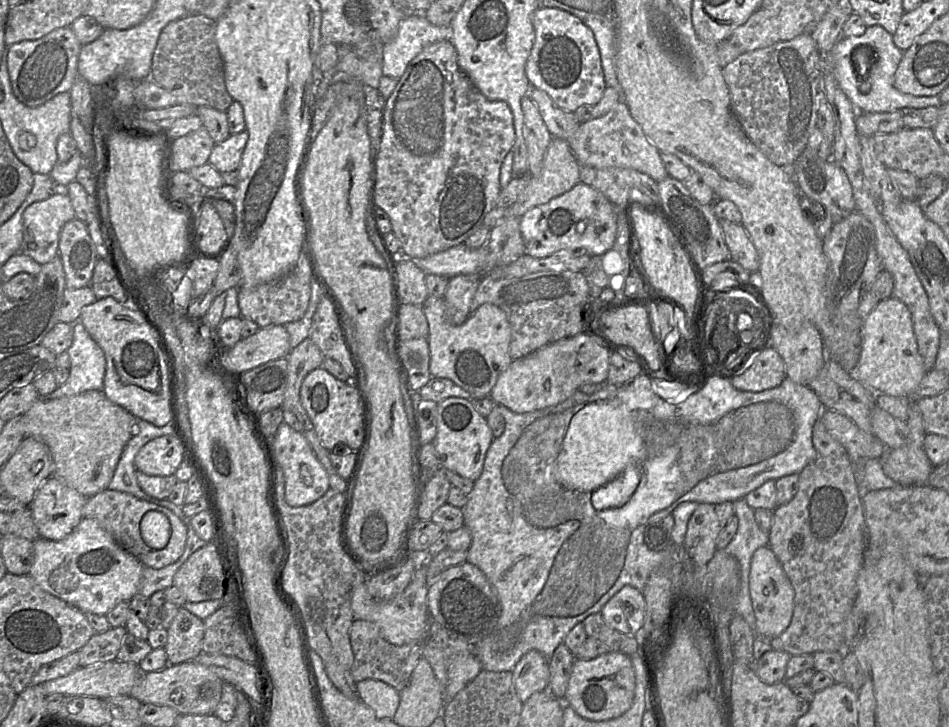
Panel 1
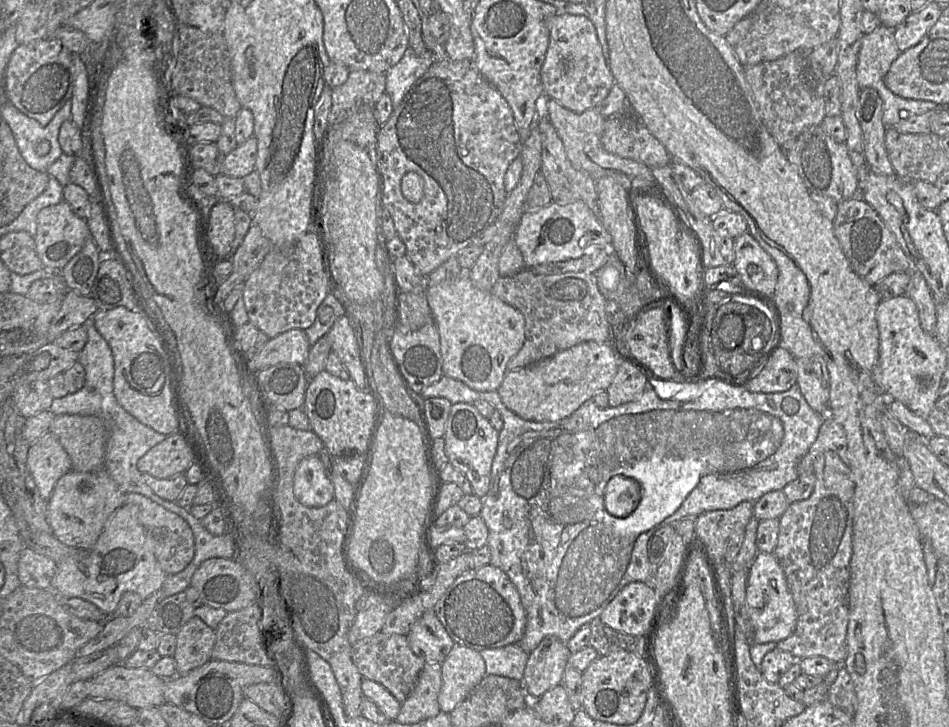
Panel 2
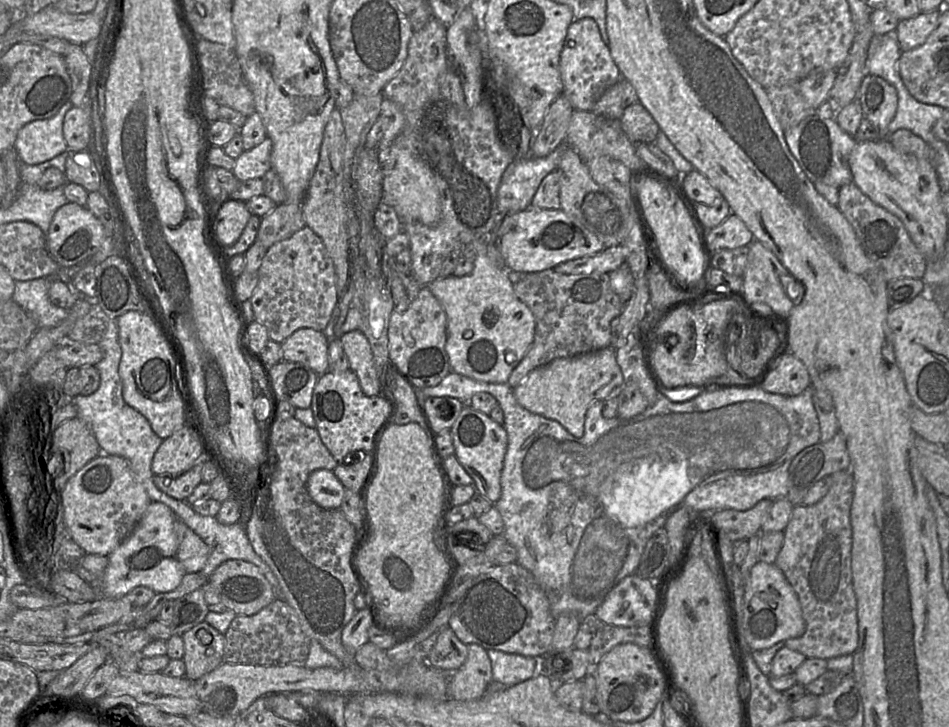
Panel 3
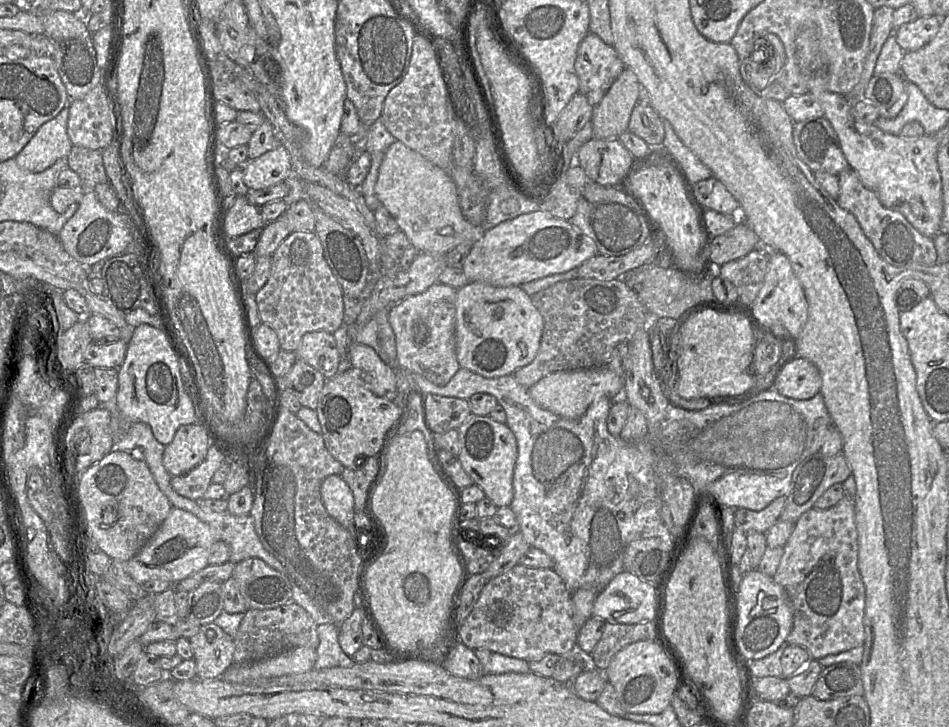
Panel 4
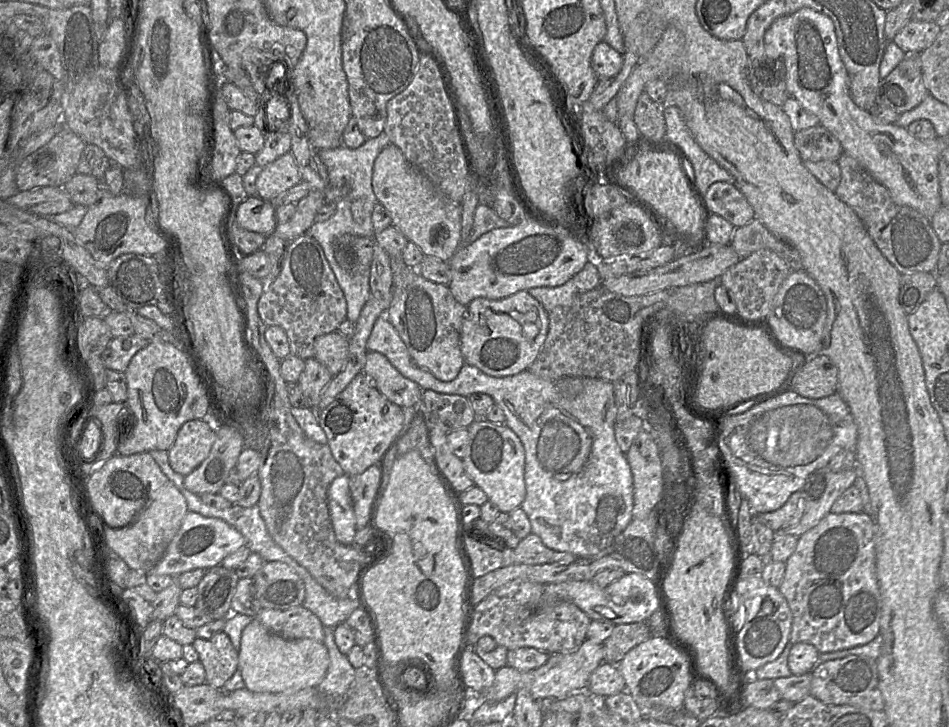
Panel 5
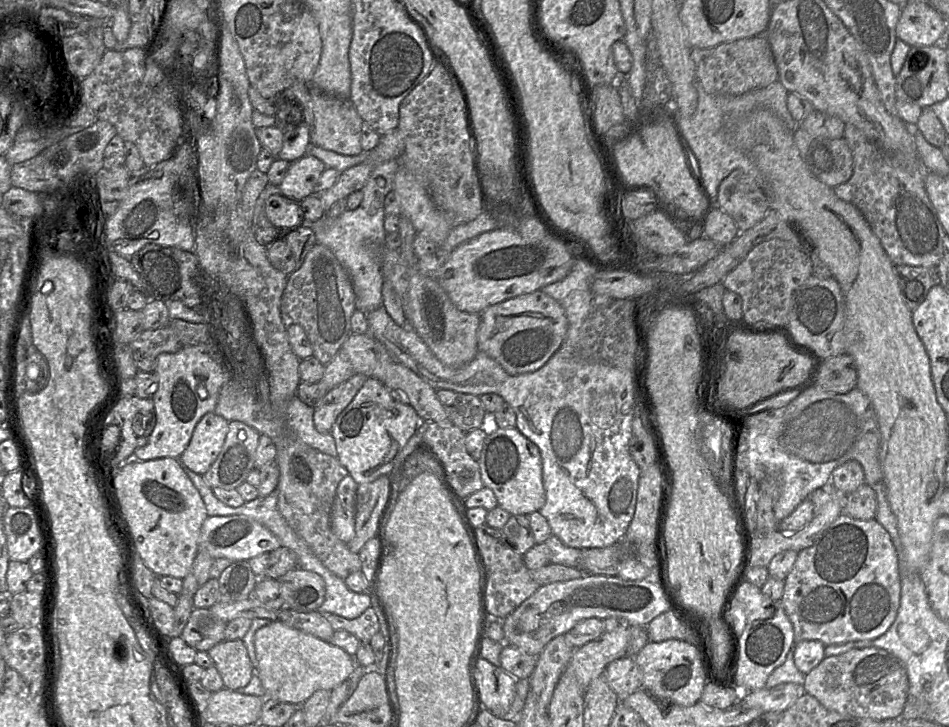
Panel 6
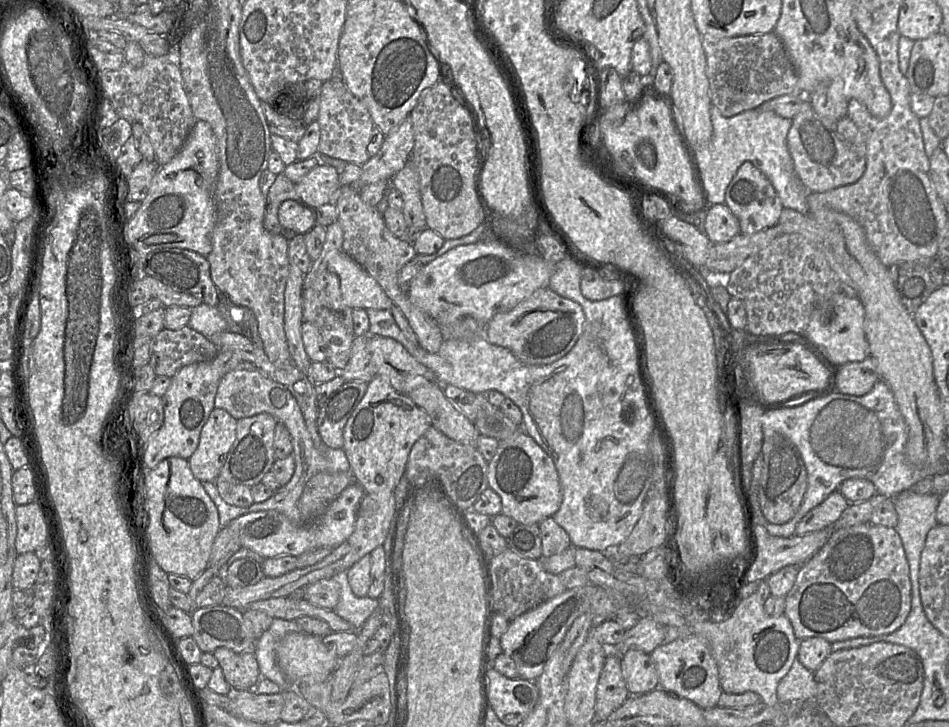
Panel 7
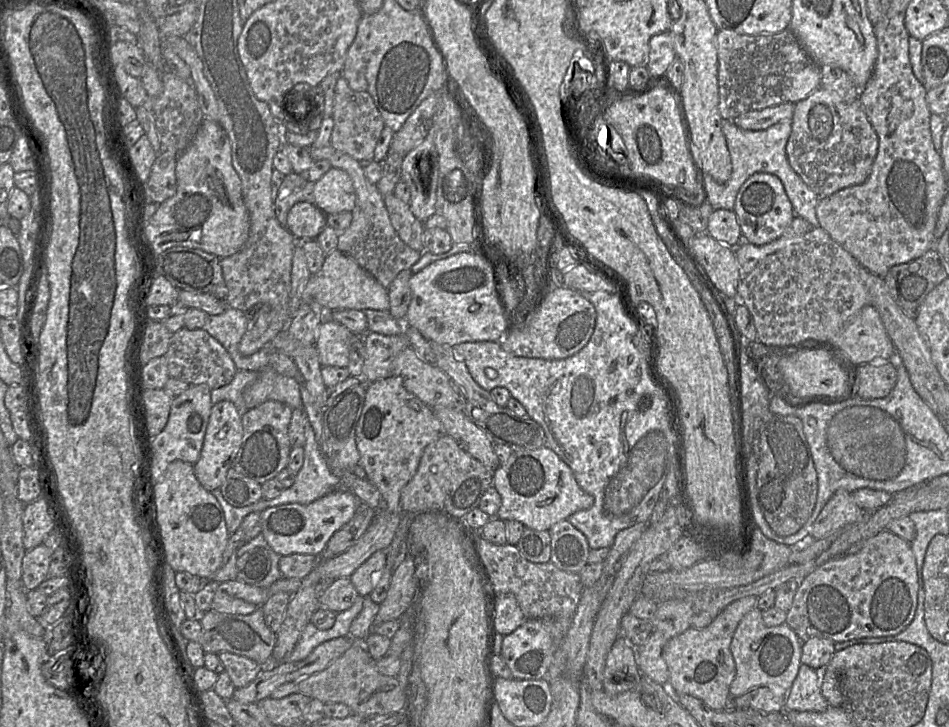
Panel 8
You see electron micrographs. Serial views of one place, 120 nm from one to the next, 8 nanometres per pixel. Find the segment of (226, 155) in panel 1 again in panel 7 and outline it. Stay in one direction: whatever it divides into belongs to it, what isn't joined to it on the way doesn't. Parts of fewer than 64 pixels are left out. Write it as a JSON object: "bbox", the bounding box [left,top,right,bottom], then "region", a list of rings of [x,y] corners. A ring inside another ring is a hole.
{"bbox":[295,164,340,209],"region":[[[318,164],[295,185],[300,201],[313,209],[336,204],[340,188],[339,172],[328,164]]]}

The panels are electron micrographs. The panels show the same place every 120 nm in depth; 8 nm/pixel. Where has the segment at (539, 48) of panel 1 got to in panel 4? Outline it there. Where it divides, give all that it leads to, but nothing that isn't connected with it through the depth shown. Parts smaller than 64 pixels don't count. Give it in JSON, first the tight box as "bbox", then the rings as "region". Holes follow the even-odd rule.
{"bbox":[574,32,625,106],"region":[[[592,32],[580,43],[574,66],[579,80],[578,93],[585,95],[592,106],[601,101],[625,69],[616,49]]]}

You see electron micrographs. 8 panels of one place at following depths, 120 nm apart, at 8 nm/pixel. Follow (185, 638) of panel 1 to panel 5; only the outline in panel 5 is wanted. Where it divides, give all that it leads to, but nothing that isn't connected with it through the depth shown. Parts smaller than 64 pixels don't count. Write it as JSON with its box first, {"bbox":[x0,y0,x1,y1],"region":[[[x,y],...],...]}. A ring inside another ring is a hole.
{"bbox":[192,631,238,689],"region":[[[220,631],[210,639],[196,638],[192,643],[206,673],[206,684],[221,689],[238,669],[238,650],[229,636]]]}

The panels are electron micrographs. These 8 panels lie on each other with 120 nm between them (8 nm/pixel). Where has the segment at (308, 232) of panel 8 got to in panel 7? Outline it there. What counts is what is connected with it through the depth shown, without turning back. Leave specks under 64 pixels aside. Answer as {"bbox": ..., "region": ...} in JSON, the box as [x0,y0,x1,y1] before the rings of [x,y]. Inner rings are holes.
{"bbox":[278,199,317,235],"region":[[[290,199],[280,205],[278,219],[283,228],[294,232],[296,235],[304,235],[317,225],[313,208],[301,201]]]}

